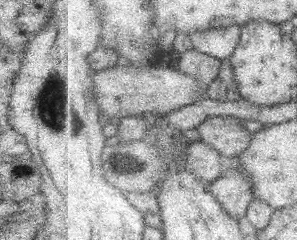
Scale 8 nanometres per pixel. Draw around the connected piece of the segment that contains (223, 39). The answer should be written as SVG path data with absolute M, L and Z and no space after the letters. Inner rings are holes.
M242 25L224 27L222 30L206 30L206 32L194 32L189 38L193 47L200 52L226 60L231 59L240 46L243 35Z

